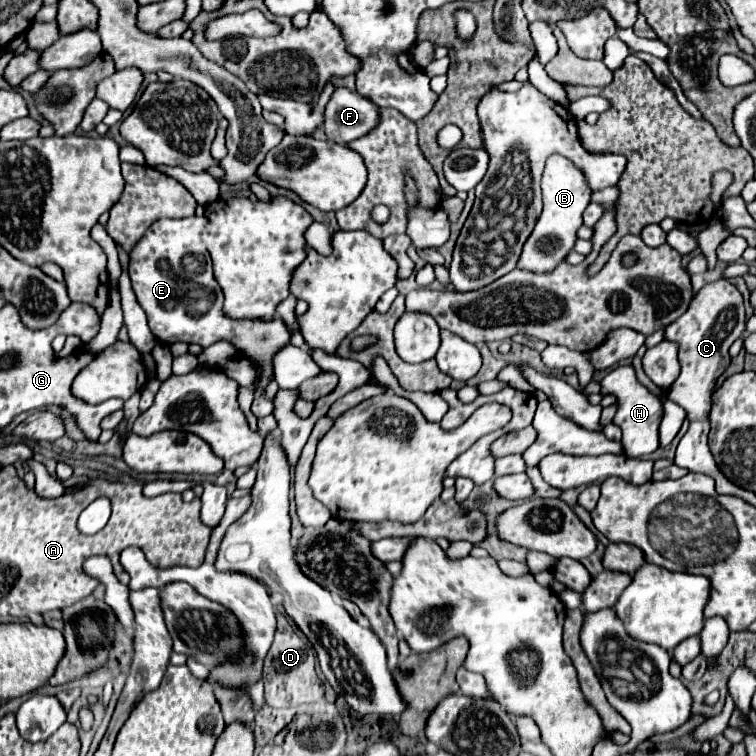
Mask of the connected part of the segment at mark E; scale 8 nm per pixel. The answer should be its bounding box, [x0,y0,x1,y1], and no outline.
[130,216,290,388]

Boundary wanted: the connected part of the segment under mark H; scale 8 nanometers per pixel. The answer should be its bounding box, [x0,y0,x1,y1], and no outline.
[600,364,664,458]

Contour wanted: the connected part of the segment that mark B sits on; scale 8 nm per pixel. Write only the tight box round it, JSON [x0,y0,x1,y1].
[516,154,592,274]

